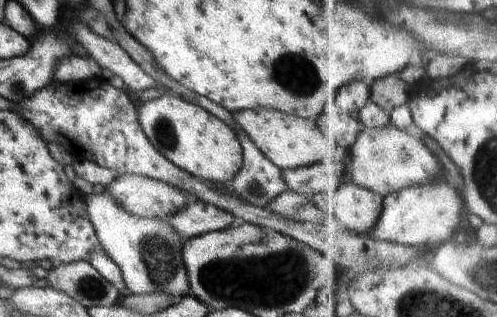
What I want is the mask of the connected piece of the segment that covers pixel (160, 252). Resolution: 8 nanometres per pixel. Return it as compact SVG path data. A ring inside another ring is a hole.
M107 190L99 195L82 195L81 200L100 247L122 271L129 293L159 293L170 299L180 299L191 293L181 258L182 240L169 228L168 223L130 215L109 196Z

